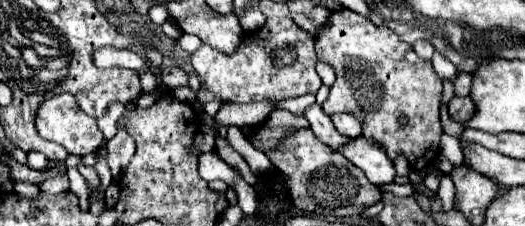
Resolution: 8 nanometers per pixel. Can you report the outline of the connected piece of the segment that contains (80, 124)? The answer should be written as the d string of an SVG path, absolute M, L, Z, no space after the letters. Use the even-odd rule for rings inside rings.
M57 94L57 96L45 100L45 102L39 106L39 110L37 110L37 120L35 120L35 124L37 124L39 136L43 136L45 140L51 140L51 142L61 144L69 154L87 156L87 154L91 154L91 152L103 142L103 134L99 132L95 118L87 116L87 114L79 108L75 96L71 96L71 94Z

